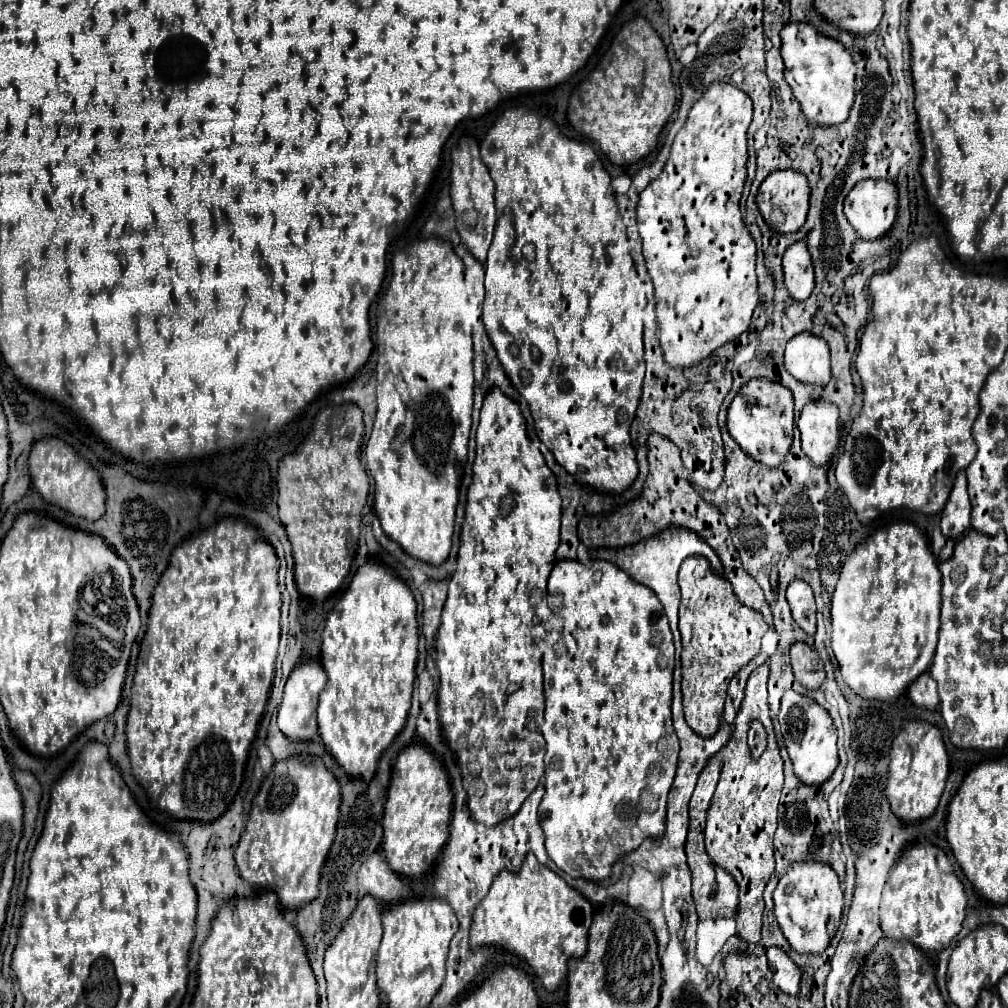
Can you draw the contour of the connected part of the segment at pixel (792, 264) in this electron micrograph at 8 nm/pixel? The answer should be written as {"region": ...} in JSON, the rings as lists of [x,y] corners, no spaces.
{"region":[[[799,240],[797,244],[791,244],[785,250],[783,270],[785,270],[785,284],[791,296],[795,300],[807,300],[807,296],[815,288],[815,270],[805,240]]]}

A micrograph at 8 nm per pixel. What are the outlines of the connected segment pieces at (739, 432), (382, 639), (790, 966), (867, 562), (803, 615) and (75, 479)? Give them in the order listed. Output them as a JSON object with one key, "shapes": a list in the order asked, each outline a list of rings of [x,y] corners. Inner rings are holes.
{"shapes":[[[[753,378],[741,386],[729,404],[727,428],[739,446],[761,464],[775,468],[781,464],[793,442],[793,394],[779,382]]],[[[367,562],[331,610],[321,646],[327,686],[319,696],[319,734],[325,748],[353,776],[371,780],[383,750],[403,730],[417,664],[417,604],[409,586],[381,564]]],[[[771,946],[767,950],[767,958],[769,958],[769,966],[773,970],[773,980],[775,986],[787,994],[795,994],[799,992],[799,982],[801,982],[801,968],[787,956],[787,952],[783,948]]],[[[895,522],[869,536],[845,560],[831,600],[831,622],[833,622],[831,648],[839,662],[839,670],[845,684],[865,700],[889,702],[901,696],[909,688],[909,684],[929,668],[933,660],[939,630],[939,612],[941,612],[939,562],[931,554],[929,544],[919,532],[919,528],[911,526],[911,522]]],[[[801,578],[791,580],[787,588],[787,602],[791,606],[795,622],[807,634],[815,634],[815,596],[811,586]]],[[[59,438],[35,442],[29,454],[29,476],[31,488],[53,506],[63,508],[65,512],[85,518],[85,520],[99,520],[105,512],[105,492],[99,480],[99,474],[77,456],[77,452]]]]}

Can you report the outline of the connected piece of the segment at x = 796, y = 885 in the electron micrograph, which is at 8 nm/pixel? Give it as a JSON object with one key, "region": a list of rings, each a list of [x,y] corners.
{"region":[[[817,860],[793,862],[779,878],[777,888],[773,890],[773,902],[779,926],[799,954],[823,952],[831,944],[831,938],[841,922],[843,890],[835,870],[829,864]]]}

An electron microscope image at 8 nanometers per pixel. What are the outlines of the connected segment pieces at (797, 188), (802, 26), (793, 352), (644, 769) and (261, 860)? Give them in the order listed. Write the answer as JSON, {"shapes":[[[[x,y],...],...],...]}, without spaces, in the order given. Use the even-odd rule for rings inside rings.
{"shapes":[[[[775,170],[771,172],[763,184],[759,186],[759,194],[757,194],[757,206],[759,212],[763,214],[763,218],[767,220],[767,224],[781,232],[781,234],[789,234],[795,232],[803,226],[805,216],[807,216],[807,208],[809,208],[809,184],[807,184],[807,176],[803,172],[797,170]]],[[[787,22],[781,30],[781,56],[785,62],[785,80],[793,88],[793,94],[799,100],[807,120],[821,126],[841,124],[841,120],[847,118],[847,112],[851,110],[855,98],[855,62],[851,58],[851,52],[841,42],[821,34],[807,22]]],[[[807,330],[793,336],[785,348],[785,368],[805,384],[827,384],[831,380],[827,340]]],[[[561,560],[555,564],[549,576],[549,616],[543,620],[545,634],[541,636],[543,650],[543,674],[547,676],[545,684],[545,724],[541,726],[545,738],[545,796],[539,806],[539,822],[545,830],[545,846],[549,858],[557,864],[559,870],[567,872],[571,878],[585,878],[599,882],[611,876],[613,864],[627,852],[635,850],[645,838],[663,838],[667,822],[667,794],[673,786],[677,758],[679,758],[679,738],[671,722],[671,690],[673,690],[673,668],[675,668],[675,646],[673,636],[667,624],[667,616],[657,596],[643,584],[631,580],[621,568],[605,560],[595,560],[591,566],[585,566],[577,560]],[[595,574],[601,578],[595,580]]],[[[289,758],[275,762],[273,770],[265,776],[249,814],[245,832],[235,846],[235,866],[243,880],[247,880],[255,890],[271,890],[277,894],[279,904],[285,910],[299,910],[319,896],[319,878],[329,848],[335,840],[337,820],[339,820],[339,784],[335,776],[323,764],[305,764],[301,760]]]]}

